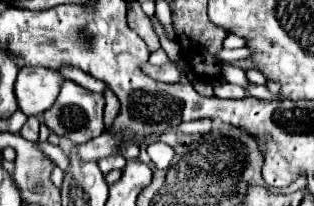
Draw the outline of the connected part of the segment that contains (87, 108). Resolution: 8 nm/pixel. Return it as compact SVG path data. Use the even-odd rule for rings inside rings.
M63 80L59 98L55 100L53 108L43 112L43 124L51 132L55 132L61 138L71 140L73 144L87 142L91 138L101 136L101 132L105 130L105 126L103 126L103 104L105 104L105 100L99 94L95 96L95 92L89 92L89 90L85 90L83 86L79 86L79 84L71 82L71 80Z

